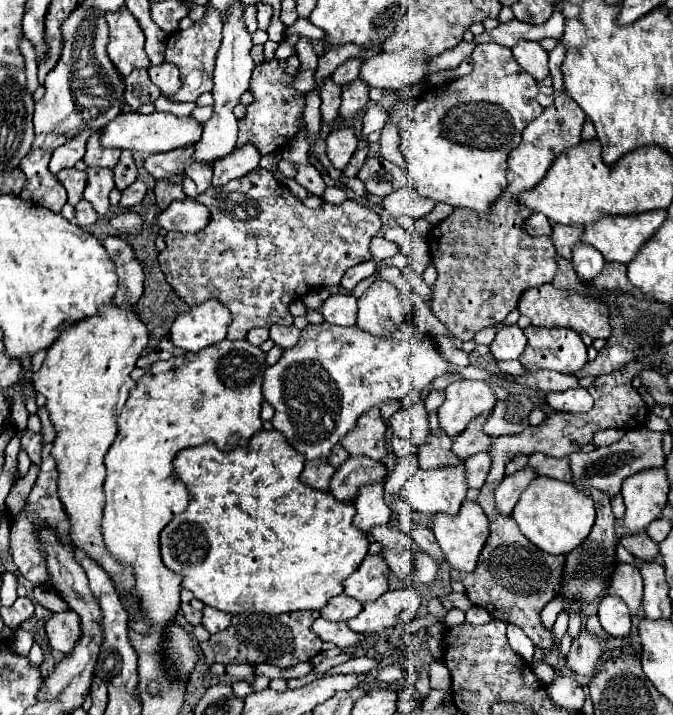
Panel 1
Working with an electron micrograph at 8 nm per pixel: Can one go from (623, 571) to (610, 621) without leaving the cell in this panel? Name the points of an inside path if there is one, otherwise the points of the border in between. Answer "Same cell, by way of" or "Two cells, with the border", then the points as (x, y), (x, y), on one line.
Two cells, with the border (608, 594), (620, 597), (620, 600), (623, 600), (627, 604), (627, 607), (629, 608), (630, 614), (632, 615), (633, 619)

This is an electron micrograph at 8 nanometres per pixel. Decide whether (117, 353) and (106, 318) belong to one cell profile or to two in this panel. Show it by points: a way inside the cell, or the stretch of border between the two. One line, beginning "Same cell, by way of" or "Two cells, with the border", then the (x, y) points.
Same cell, by way of (125, 338)

